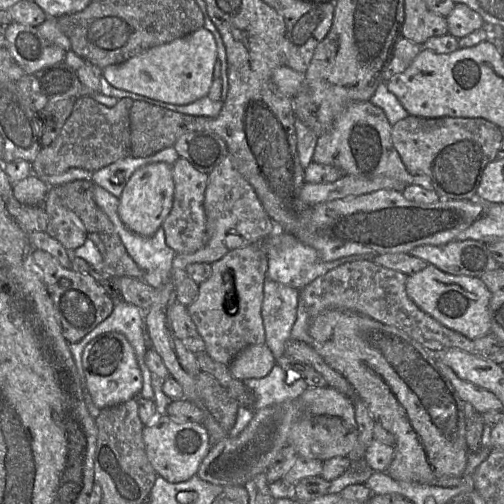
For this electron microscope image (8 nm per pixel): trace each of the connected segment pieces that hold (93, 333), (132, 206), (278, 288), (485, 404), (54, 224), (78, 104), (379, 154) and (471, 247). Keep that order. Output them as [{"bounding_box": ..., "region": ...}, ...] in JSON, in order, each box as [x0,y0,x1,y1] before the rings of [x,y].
[{"bounding_box":[69,298,154,400],"region":[[[122,298],[121,300],[115,300],[114,309],[105,320],[87,333],[79,342],[69,343],[70,352],[72,353],[80,374],[82,392],[83,388],[86,388],[81,362],[83,350],[91,340],[109,332],[117,332],[124,335],[135,352],[137,364],[143,379],[143,386],[138,398],[154,400],[154,391],[151,381],[152,373],[145,363],[147,347],[144,339],[142,310],[136,305],[124,301]]]},{"bounding_box":[118,162,174,236],"region":[[[157,162],[140,167],[133,173],[119,198],[118,214],[121,221],[136,234],[152,236],[162,227],[163,221],[171,211],[174,191],[171,165]]]},{"bounding_box":[262,281,299,359],"region":[[[272,281],[264,282],[262,320],[265,344],[279,359],[285,354],[285,346],[296,322],[299,290]]]},{"bounding_box":[437,359,503,414],"region":[[[438,359],[437,365],[452,384],[459,398],[470,404],[478,414],[489,411],[502,412],[503,405],[494,393],[460,379],[449,366]]]},{"bounding_box":[42,187,88,250],"region":[[[57,187],[49,188],[42,206],[47,214],[45,233],[66,249],[75,250],[84,244],[88,232],[81,219],[63,204]]]},{"bounding_box":[31,96,134,178],"region":[[[83,96],[75,100],[72,113],[63,125],[56,139],[47,147],[43,147],[37,157],[31,162],[31,172],[38,178],[59,175],[72,168],[80,168],[91,173],[112,164],[131,153],[130,110],[134,100],[122,98],[118,103],[108,108],[93,100],[92,96]]]},{"bounding_box":[313,101,434,190],"region":[[[371,101],[349,104],[335,120],[332,128],[318,136],[313,161],[331,165],[344,175],[354,175],[373,179],[389,177],[407,185],[419,185],[427,190],[434,190],[429,177],[410,173],[391,141],[390,125],[384,111]]]},{"bounding_box":[409,240,501,277],"region":[[[476,240],[451,241],[444,245],[421,245],[409,254],[453,275],[480,277],[501,267],[492,256],[488,245]]]}]

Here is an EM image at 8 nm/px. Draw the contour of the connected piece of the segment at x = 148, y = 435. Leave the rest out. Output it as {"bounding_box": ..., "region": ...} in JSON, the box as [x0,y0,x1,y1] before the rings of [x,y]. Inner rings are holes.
{"bounding_box":[143,415,213,483],"region":[[[159,415],[152,424],[144,426],[143,441],[148,460],[157,475],[171,483],[185,482],[196,475],[213,444],[203,424],[178,422],[167,415]]]}

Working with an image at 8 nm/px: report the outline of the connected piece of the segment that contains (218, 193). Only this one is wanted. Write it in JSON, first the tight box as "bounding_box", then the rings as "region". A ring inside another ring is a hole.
{"bounding_box":[172,154,277,272],"region":[[[229,154],[208,174],[204,211],[207,243],[192,253],[176,253],[172,261],[172,272],[186,271],[186,267],[193,263],[212,264],[231,250],[252,244],[258,245],[261,240],[277,230],[277,226],[265,211],[254,188],[235,168]]]}

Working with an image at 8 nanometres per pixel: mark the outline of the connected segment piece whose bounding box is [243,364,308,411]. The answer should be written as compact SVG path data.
M277 364L267 376L246 379L243 383L254 396L254 411L297 399L308 387L300 373L284 370Z

